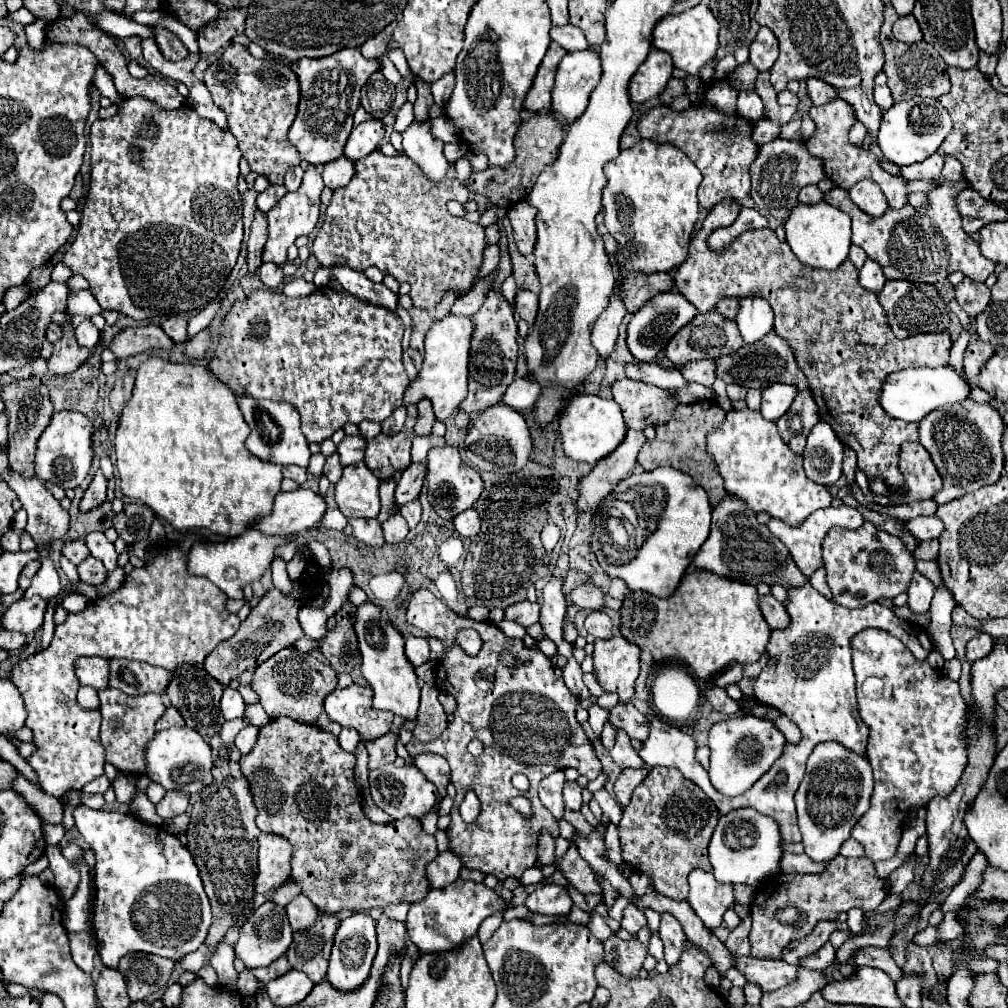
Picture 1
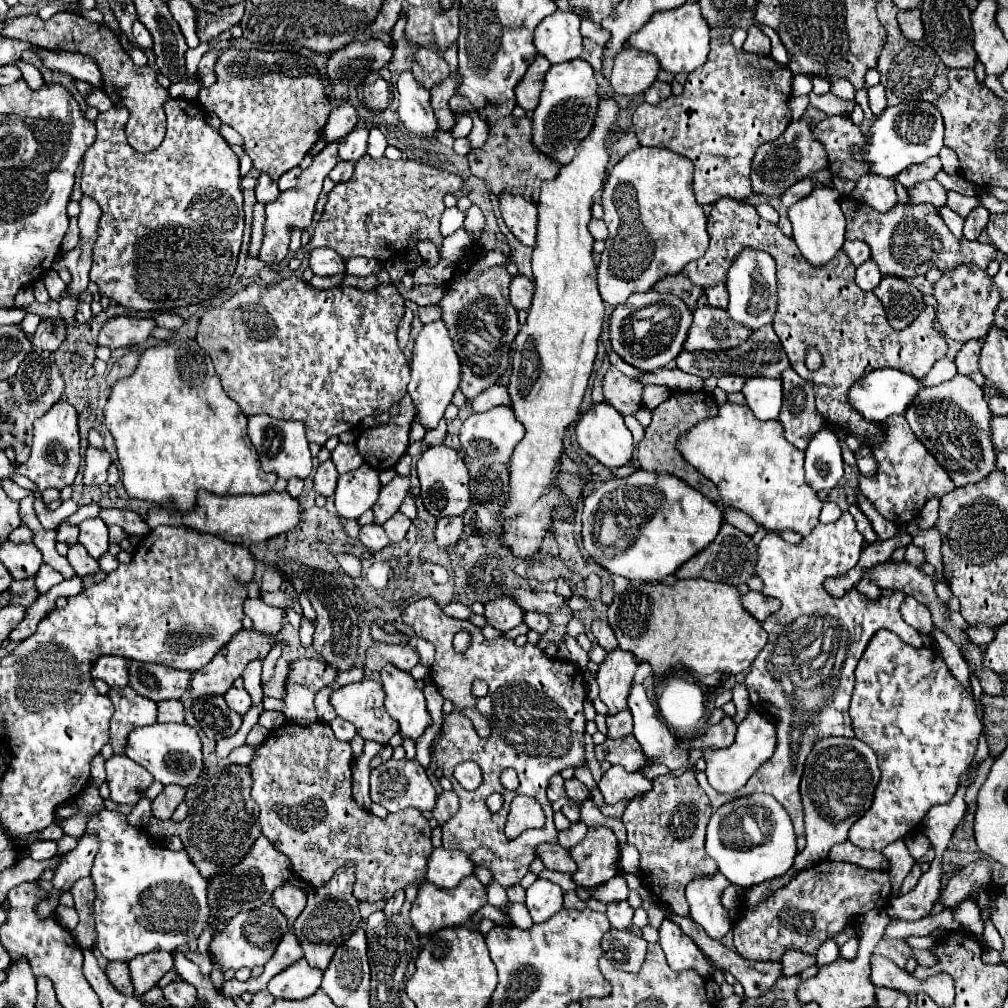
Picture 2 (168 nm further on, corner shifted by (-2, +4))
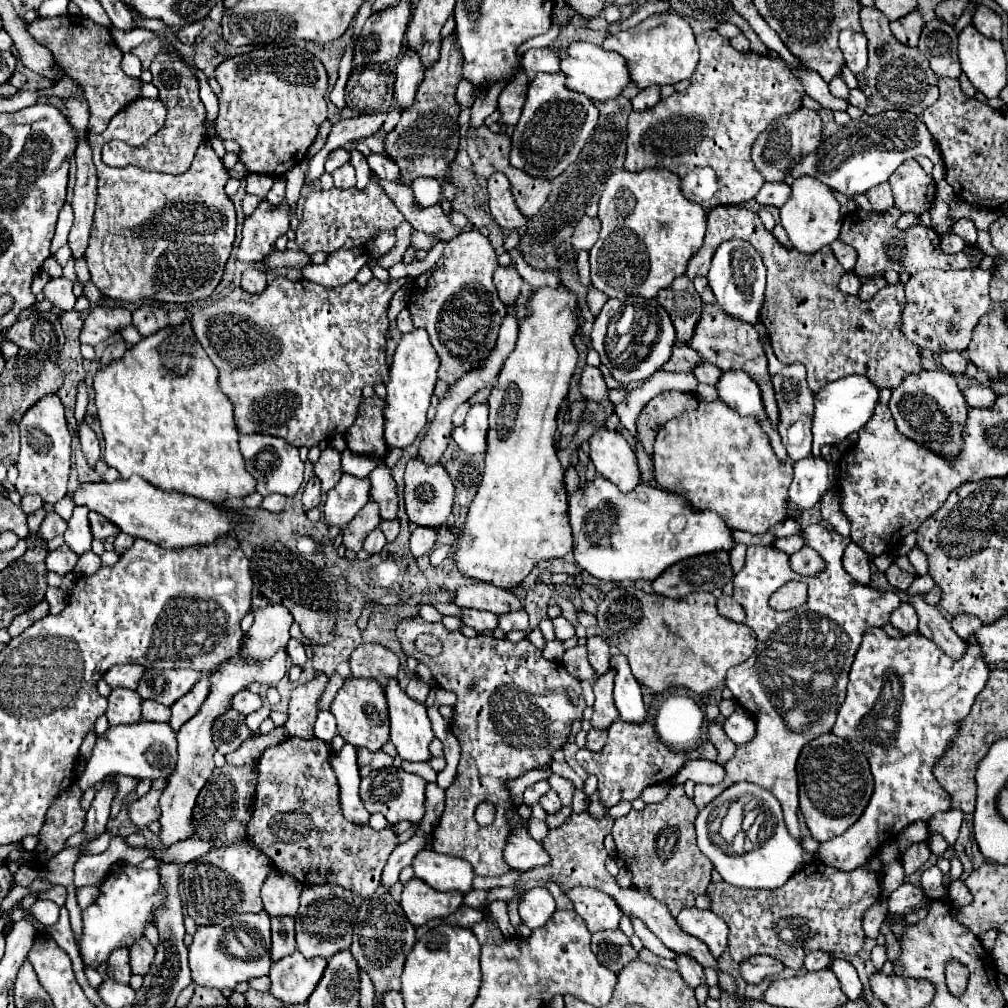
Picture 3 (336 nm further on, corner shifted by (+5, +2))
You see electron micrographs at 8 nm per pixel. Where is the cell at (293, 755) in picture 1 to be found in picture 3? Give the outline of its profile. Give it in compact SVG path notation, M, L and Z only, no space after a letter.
M286 738L284 742L266 748L258 760L258 784L246 834L248 840L258 846L258 850L262 850L280 872L294 876L298 882L340 884L362 898L370 898L380 884L380 874L388 856L398 846L398 836L390 826L376 832L370 826L352 824L342 816L338 802L338 782L330 766L330 754L330 744L318 738Z

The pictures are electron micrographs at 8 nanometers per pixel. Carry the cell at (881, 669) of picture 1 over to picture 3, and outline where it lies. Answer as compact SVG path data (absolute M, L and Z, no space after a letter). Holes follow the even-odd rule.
M878 628L866 630L866 634L862 636L862 644L850 670L848 694L838 710L838 718L834 724L836 728L832 728L832 732L836 736L844 736L856 750L864 752L872 766L874 794L858 822L854 822L844 834L820 844L818 858L826 866L834 866L842 872L864 866L886 840L894 840L910 822L928 820L936 812L944 812L950 808L950 796L932 776L932 768L956 736L956 724L966 718L974 698L984 688L990 674L978 642L968 640L966 644L968 646L964 650L964 656L960 660L954 660L922 634L890 638L882 628ZM858 736L876 736L876 742L860 742Z

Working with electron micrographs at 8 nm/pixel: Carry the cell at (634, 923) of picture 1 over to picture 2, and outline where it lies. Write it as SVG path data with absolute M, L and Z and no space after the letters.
M627 900L615 902L615 904L609 904L609 906L607 906L607 918L609 918L611 926L617 928L617 930L625 930L625 928L631 926L633 912L635 912L635 910L629 906Z

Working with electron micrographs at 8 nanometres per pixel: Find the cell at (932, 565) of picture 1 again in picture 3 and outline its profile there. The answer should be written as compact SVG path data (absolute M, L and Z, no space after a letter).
M892 564L892 566L886 570L886 580L888 580L896 590L900 590L900 592L906 592L908 586L914 582L914 578L912 578L908 572L900 570L896 564Z

